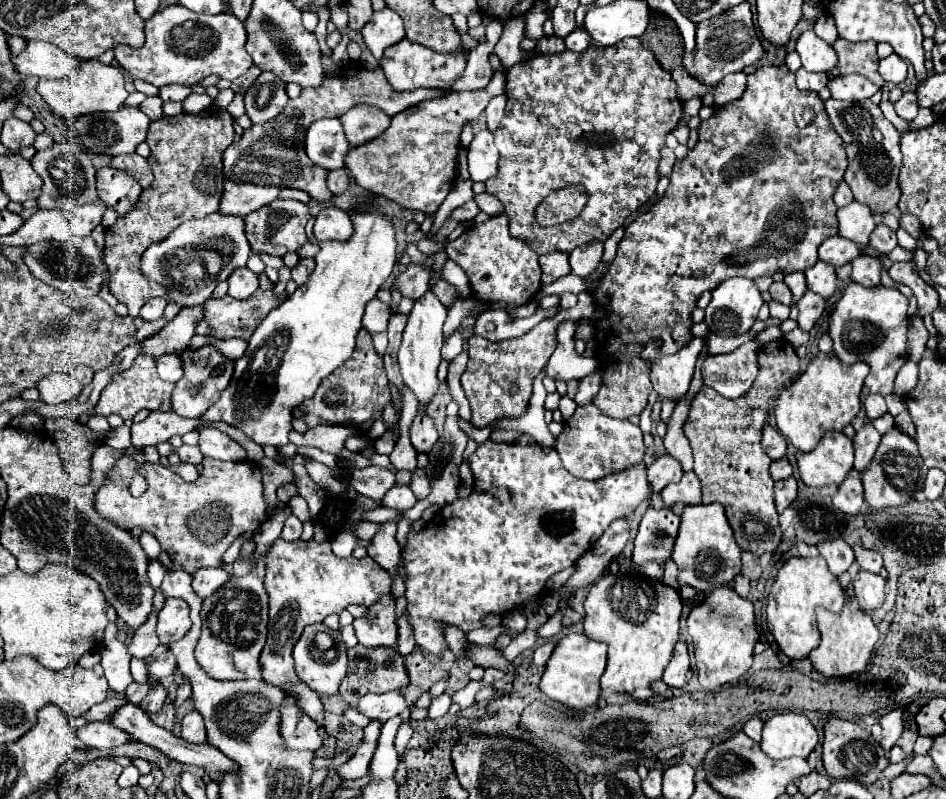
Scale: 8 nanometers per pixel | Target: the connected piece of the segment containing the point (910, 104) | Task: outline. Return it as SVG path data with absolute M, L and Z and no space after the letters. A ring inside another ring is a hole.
M904 93L896 103L894 103L894 109L900 117L912 121L918 113L918 99L916 99L916 93Z

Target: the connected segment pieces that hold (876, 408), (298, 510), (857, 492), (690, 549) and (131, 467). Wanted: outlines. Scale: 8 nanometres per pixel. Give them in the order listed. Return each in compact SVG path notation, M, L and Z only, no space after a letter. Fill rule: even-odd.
M866 395L866 415L870 419L878 419L886 413L886 401L882 395Z
M294 495L290 501L288 501L288 507L292 509L292 513L300 519L300 521L306 521L310 519L310 513L308 513L308 505L306 501L300 497L300 495Z
M848 475L842 481L842 485L838 487L838 493L832 497L832 503L836 509L840 509L846 515L858 515L860 507L864 503L862 481L854 475Z
M688 505L682 511L682 523L674 545L674 561L680 567L680 585L690 585L698 591L710 593L716 585L730 583L740 573L740 549L734 541L730 523L722 505Z
M124 455L122 459L118 459L118 465L114 465L114 469L106 475L102 487L96 491L94 507L104 519L112 521L124 531L140 527L144 531L154 533L162 545L162 553L158 561L166 569L182 569L194 575L202 567L222 567L222 555L232 545L232 541L246 531L256 531L258 525L262 525L262 521L268 519L266 503L262 495L262 475L260 475L260 467L252 461L234 463L234 461L216 461L204 457L202 465L204 469L200 477L194 483L188 483L180 479L180 475L176 475L172 469L164 467L162 463L136 463L134 459ZM138 473L146 479L148 489L142 497L136 499L130 495L130 483Z

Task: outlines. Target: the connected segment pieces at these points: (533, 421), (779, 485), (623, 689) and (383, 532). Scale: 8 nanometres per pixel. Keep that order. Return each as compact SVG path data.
M538 377L534 381L534 395L530 399L528 413L524 417L518 417L518 419L500 419L496 423L496 427L532 435L540 445L552 447L554 437L548 433L548 425L544 421L544 399L546 399L546 391L544 391L544 385L542 385L542 377Z
M788 477L788 479L782 479L782 481L776 481L776 487L774 487L774 499L776 499L776 509L778 513L782 513L794 499L796 499L796 477Z
M654 561L646 565L620 565L616 577L606 575L594 583L584 601L584 633L608 645L608 665L602 675L602 689L630 695L638 687L650 687L662 679L678 643L682 599L680 593L662 581L662 567Z
M384 523L384 527L374 535L368 555L382 565L394 579L392 593L394 597L400 597L404 593L404 581L398 575L398 561L400 561L400 545L396 541L396 523Z

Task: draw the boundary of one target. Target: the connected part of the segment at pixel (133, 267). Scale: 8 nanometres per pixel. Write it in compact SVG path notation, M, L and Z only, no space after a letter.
M210 105L198 115L180 113L150 123L146 143L150 145L150 167L154 181L142 191L138 205L126 217L106 231L108 255L104 261L110 271L110 293L128 305L128 315L138 317L142 305L152 297L164 297L166 289L158 283L150 283L140 273L140 257L148 245L166 239L178 225L190 219L208 217L218 211L220 197L224 193L222 153L234 139L234 119L226 109Z

